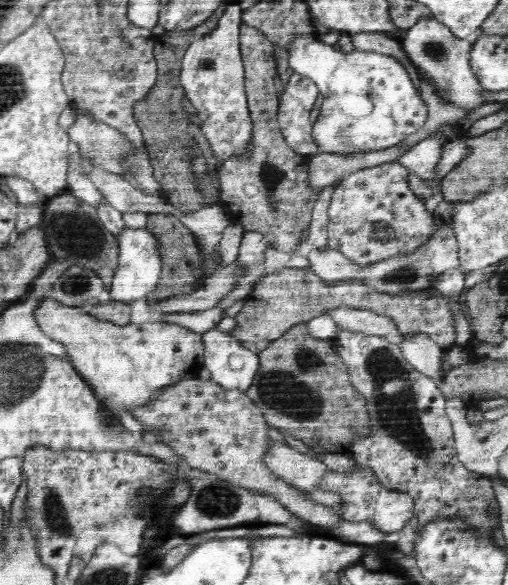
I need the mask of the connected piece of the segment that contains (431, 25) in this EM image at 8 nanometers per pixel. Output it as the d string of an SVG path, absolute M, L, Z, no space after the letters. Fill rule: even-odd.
M434 17L418 20L407 29L400 45L418 71L429 77L446 99L456 107L472 110L487 102L482 93L488 91L483 89L483 85L475 78L475 73L469 67L470 53L474 45L466 39L456 37L447 25Z

